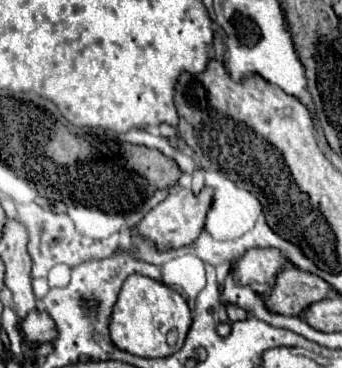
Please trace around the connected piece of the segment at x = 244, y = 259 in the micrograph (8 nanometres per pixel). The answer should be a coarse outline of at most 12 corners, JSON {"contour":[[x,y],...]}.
{"contour":[[275,248],[247,250],[233,262],[241,286],[269,286],[273,272],[287,266]]}

